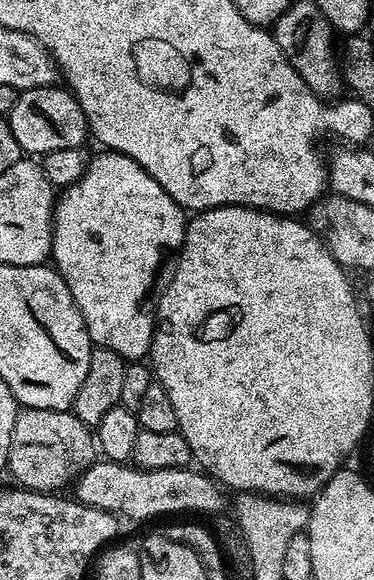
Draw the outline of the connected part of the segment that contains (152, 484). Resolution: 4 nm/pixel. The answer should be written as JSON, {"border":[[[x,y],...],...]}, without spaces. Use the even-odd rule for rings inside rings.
{"border":[[[97,461],[84,470],[74,484],[79,503],[110,511],[128,519],[156,519],[159,515],[176,517],[179,511],[220,511],[224,507],[221,484],[203,470],[188,467],[163,467],[142,471],[128,463]]]}

